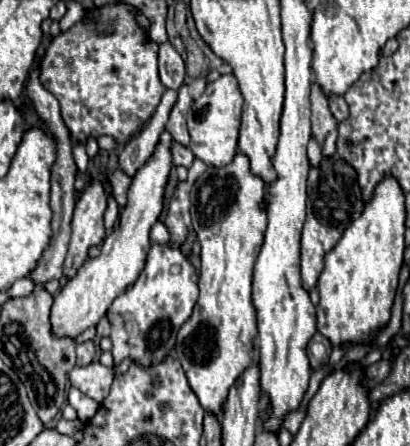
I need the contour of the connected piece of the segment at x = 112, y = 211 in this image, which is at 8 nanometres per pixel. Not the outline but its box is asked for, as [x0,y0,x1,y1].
[105,194,119,232]

